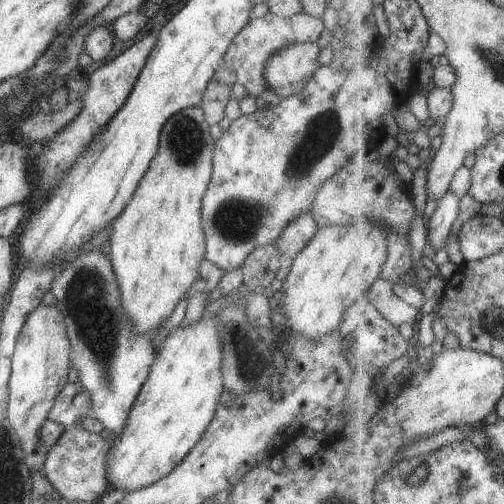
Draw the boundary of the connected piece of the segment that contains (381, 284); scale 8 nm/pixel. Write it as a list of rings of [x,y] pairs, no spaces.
[[[379,277],[368,292],[368,300],[371,301],[387,320],[397,326],[409,323],[413,324],[417,320],[419,310],[404,302],[393,292],[393,283],[387,279]]]

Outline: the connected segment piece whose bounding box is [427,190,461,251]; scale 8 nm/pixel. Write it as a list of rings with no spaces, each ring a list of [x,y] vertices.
[[[451,191],[438,202],[434,215],[428,222],[428,244],[436,251],[448,244],[448,236],[451,234],[451,226],[457,220],[459,214],[459,202],[461,197]]]

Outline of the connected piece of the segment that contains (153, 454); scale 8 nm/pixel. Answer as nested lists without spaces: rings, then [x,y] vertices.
[[[216,315],[201,316],[196,323],[187,321],[184,321],[185,326],[177,326],[162,340],[161,349],[156,352],[147,378],[127,411],[123,428],[111,442],[109,441],[106,454],[106,481],[109,491],[118,488],[125,488],[128,492],[136,491],[169,474],[201,438],[215,414],[223,389],[220,370],[222,350],[216,328]]]

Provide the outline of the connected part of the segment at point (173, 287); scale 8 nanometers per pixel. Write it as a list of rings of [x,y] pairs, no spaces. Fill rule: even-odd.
[[[200,106],[187,107],[172,114],[161,127],[155,156],[141,177],[131,200],[112,222],[108,257],[119,285],[123,310],[134,333],[161,326],[197,279],[196,269],[204,258],[200,206],[210,181],[214,141]]]

